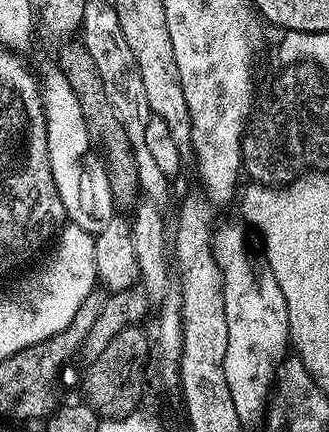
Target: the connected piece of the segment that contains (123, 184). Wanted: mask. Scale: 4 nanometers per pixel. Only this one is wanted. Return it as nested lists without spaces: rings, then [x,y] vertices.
[[[69,40],[65,44],[57,54],[56,69],[60,70],[63,76],[67,76],[67,84],[71,84],[79,100],[83,120],[87,120],[89,141],[95,147],[107,172],[107,184],[111,188],[114,207],[132,207],[138,201],[137,194],[139,195],[141,185],[139,168],[135,164],[135,152],[131,148],[131,140],[127,140],[127,128],[119,120],[115,108],[111,108],[107,92],[103,92],[103,80],[99,77],[99,68],[95,68],[95,60],[91,60],[91,52],[87,52],[87,48],[79,40]]]

